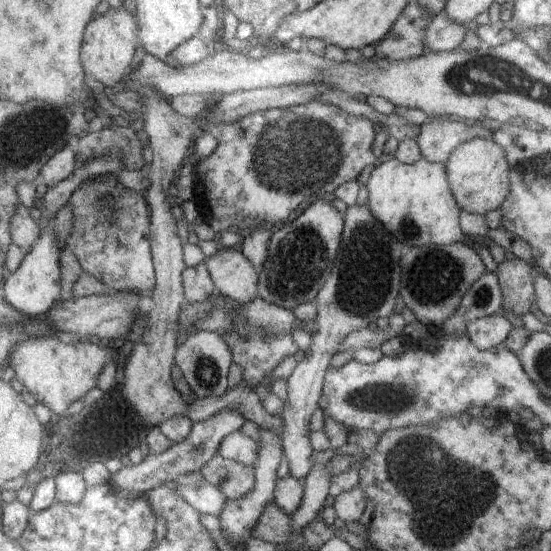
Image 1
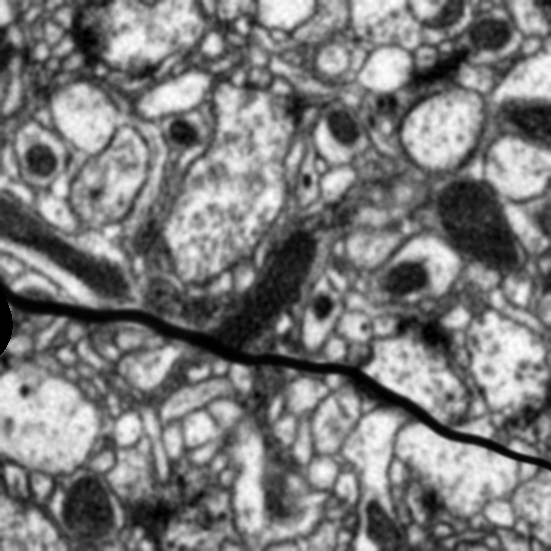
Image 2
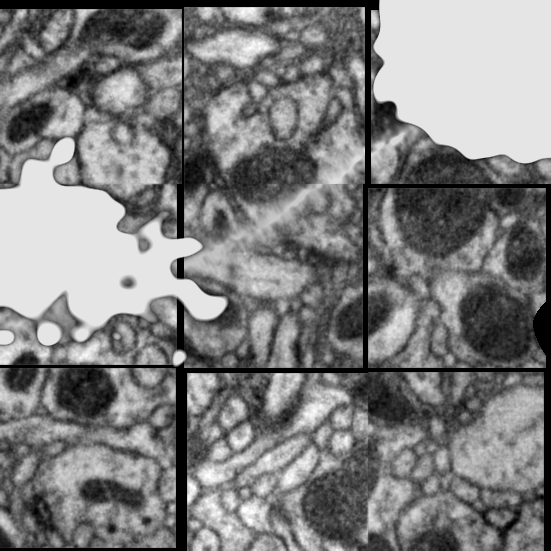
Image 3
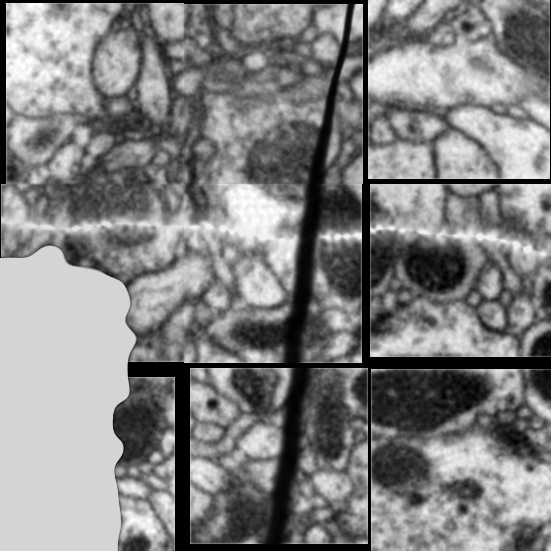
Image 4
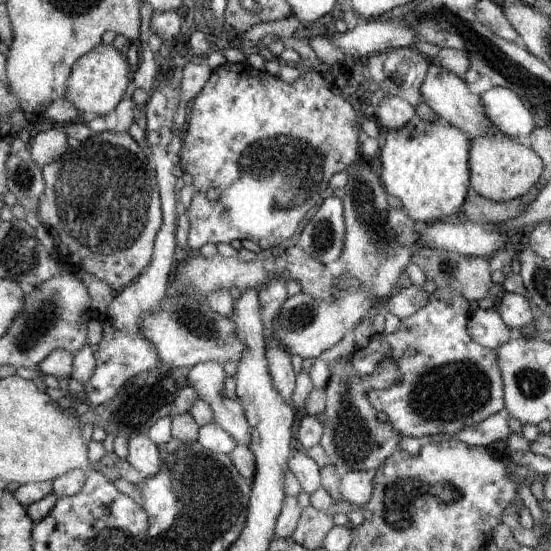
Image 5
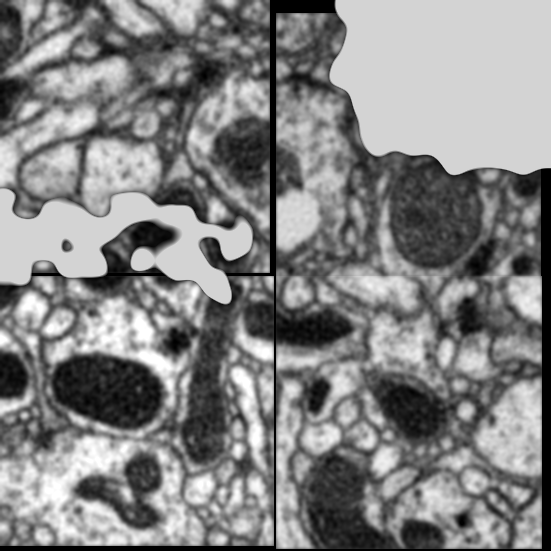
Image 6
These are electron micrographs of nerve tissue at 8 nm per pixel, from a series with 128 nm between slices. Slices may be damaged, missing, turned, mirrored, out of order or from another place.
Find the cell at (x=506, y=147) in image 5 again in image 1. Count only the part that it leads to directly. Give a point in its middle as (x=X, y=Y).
(x=479, y=172)

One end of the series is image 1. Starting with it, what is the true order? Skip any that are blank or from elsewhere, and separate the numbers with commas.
1, 4, 6, 5, 3, 2

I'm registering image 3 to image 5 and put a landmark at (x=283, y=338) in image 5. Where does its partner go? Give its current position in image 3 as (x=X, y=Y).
(x=258, y=341)

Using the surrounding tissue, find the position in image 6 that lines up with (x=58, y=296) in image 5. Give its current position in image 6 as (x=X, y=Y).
(x=483, y=293)

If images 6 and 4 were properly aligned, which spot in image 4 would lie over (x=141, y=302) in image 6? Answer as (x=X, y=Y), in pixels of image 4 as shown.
(x=401, y=294)

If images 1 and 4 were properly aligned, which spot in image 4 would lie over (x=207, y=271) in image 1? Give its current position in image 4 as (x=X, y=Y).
(x=223, y=271)

